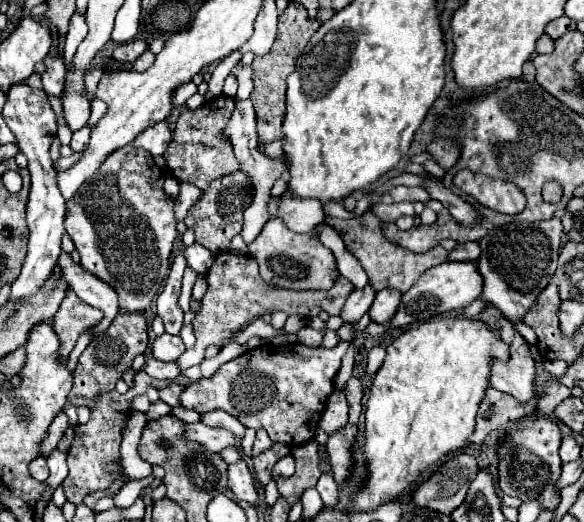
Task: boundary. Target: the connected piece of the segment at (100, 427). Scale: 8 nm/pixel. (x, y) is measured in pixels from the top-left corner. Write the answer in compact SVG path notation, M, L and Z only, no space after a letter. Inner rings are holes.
M136 372L134 388L130 388L126 394L118 394L116 390L110 390L110 392L104 392L98 396L100 400L96 400L96 406L92 408L90 420L86 424L78 424L74 428L74 440L72 440L70 450L66 452L66 462L68 462L70 474L66 476L62 488L64 488L64 496L68 502L82 504L84 496L88 496L96 490L106 490L116 478L122 478L122 468L118 468L116 462L120 460L122 428L124 428L126 418L130 414L130 402L134 396L146 394L148 386L164 388L168 384L170 382L156 382L156 380L150 380L148 374Z

